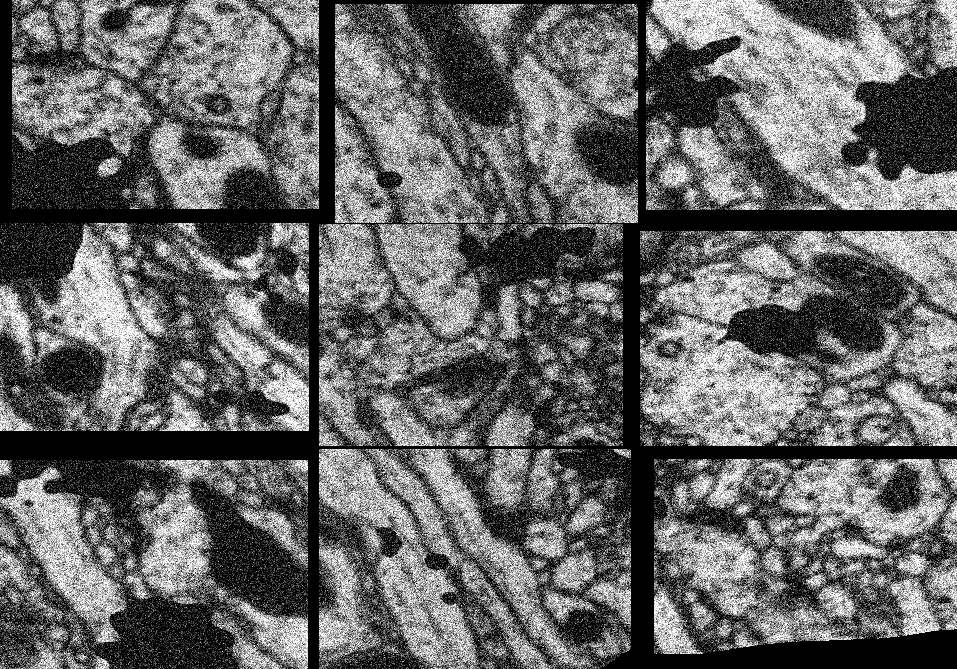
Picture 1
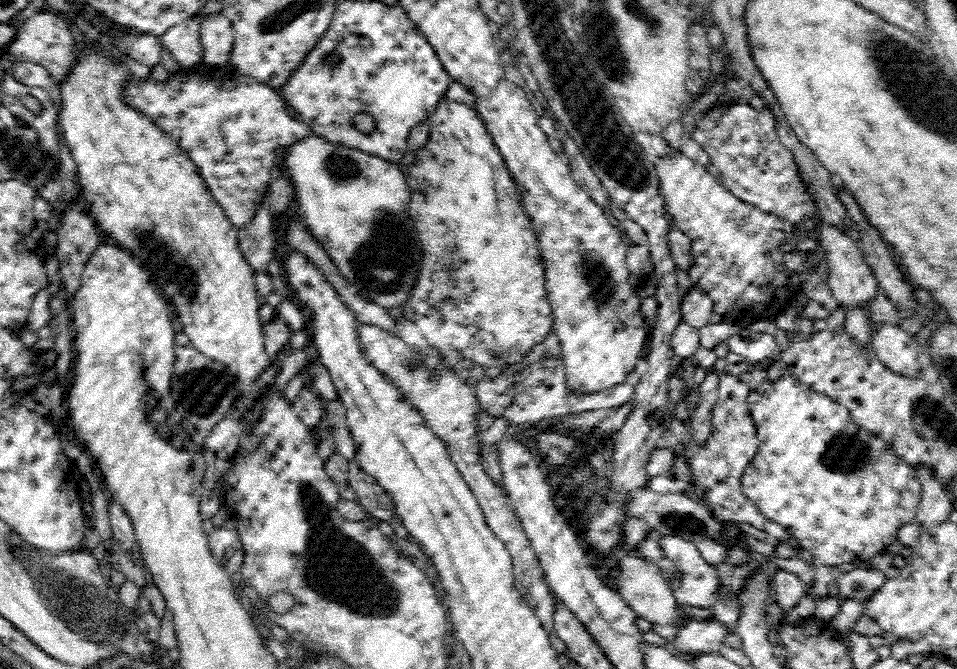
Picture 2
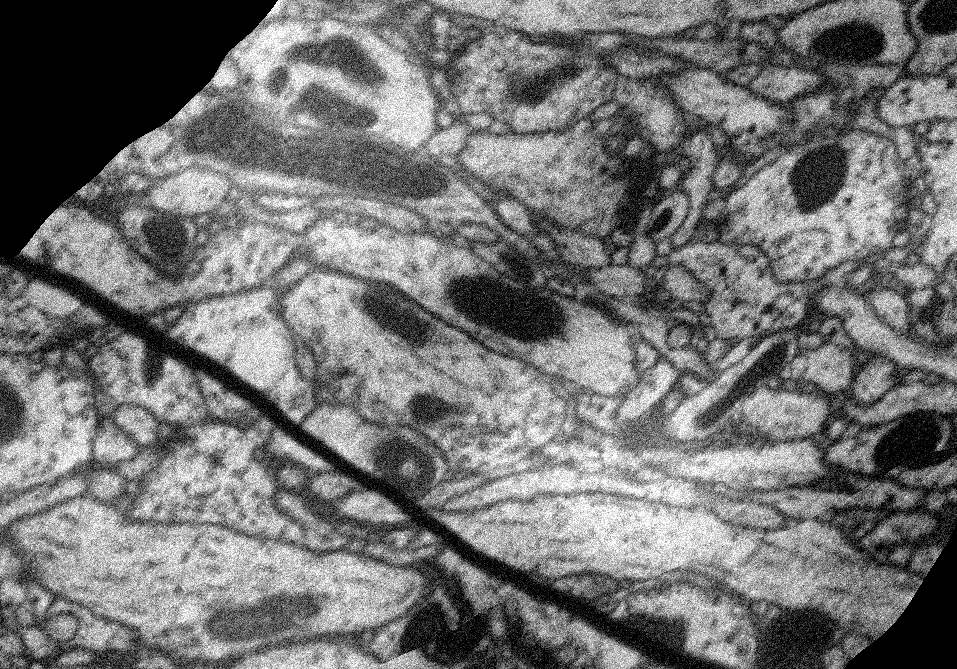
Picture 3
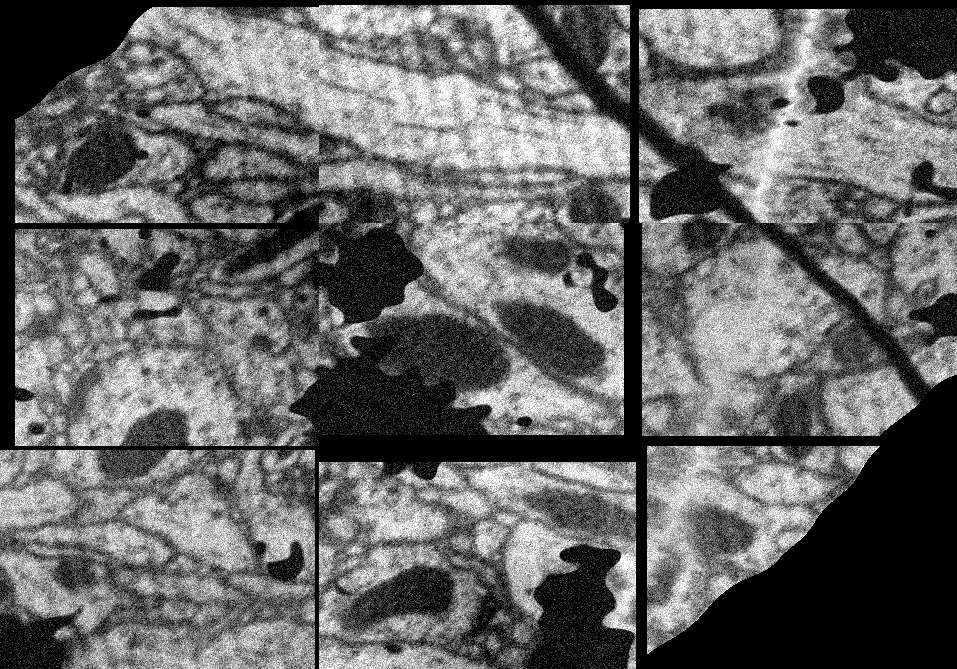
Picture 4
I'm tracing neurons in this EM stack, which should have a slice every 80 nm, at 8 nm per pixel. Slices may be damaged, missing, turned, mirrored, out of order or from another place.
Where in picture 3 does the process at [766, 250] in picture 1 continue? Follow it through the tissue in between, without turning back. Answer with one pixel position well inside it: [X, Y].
[780, 84]

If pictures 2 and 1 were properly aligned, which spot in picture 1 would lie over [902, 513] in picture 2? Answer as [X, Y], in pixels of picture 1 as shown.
[807, 404]

